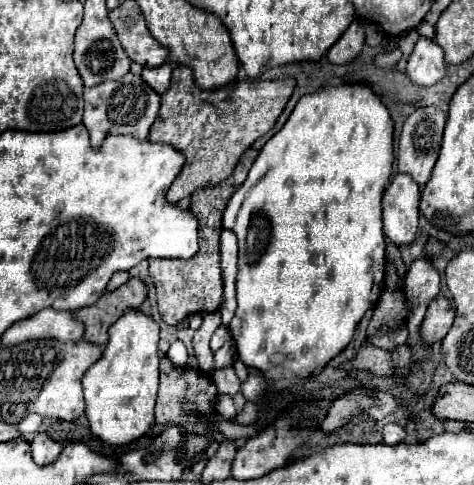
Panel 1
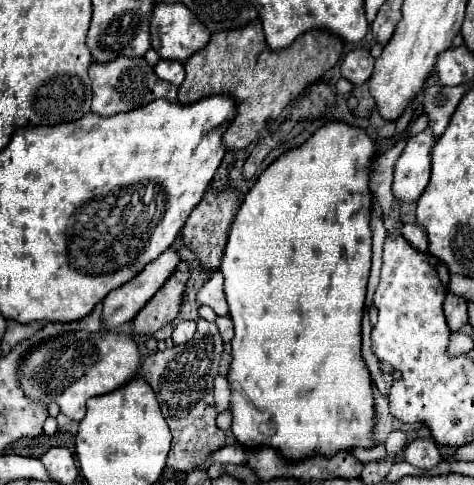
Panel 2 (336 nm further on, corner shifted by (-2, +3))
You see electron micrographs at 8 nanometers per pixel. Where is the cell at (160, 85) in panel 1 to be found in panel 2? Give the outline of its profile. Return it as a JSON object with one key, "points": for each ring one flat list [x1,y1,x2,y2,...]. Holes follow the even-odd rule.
{"points":[[158,61,154,65,154,73,164,79,164,81,170,81,172,85,180,85,184,81,184,65,182,63,174,63,174,61]]}

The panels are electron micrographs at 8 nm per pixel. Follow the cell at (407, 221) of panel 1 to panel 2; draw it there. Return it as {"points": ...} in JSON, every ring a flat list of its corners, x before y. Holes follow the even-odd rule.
{"points":[[422,133,408,139,406,149,394,165,392,193,402,203,416,203,430,181,430,151,434,147,432,133]]}

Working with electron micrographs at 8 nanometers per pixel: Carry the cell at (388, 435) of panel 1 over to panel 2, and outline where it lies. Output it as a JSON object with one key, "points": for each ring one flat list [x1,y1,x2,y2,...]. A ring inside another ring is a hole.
{"points":[[414,439,404,445,402,459,414,467,420,469,432,469,436,467,436,459,440,459,440,453,436,449,436,443,432,439]]}

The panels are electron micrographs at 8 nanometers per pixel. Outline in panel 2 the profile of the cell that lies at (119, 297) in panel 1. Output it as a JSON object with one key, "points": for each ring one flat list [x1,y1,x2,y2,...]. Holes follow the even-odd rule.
{"points":[[180,263,168,281,158,289,158,293,138,311,138,315,130,321,136,335,154,335,158,329,162,329,162,325,178,315,188,271,188,265]]}

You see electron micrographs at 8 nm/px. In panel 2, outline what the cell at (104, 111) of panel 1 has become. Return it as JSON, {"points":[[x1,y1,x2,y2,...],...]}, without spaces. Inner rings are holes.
{"points":[[120,57,112,63,92,63,90,65,90,79,92,79,92,113,102,117,112,117,116,113,134,111,138,107,144,107,156,99,176,101,176,91,168,81,162,81,156,77,154,69,144,59,128,59]]}

